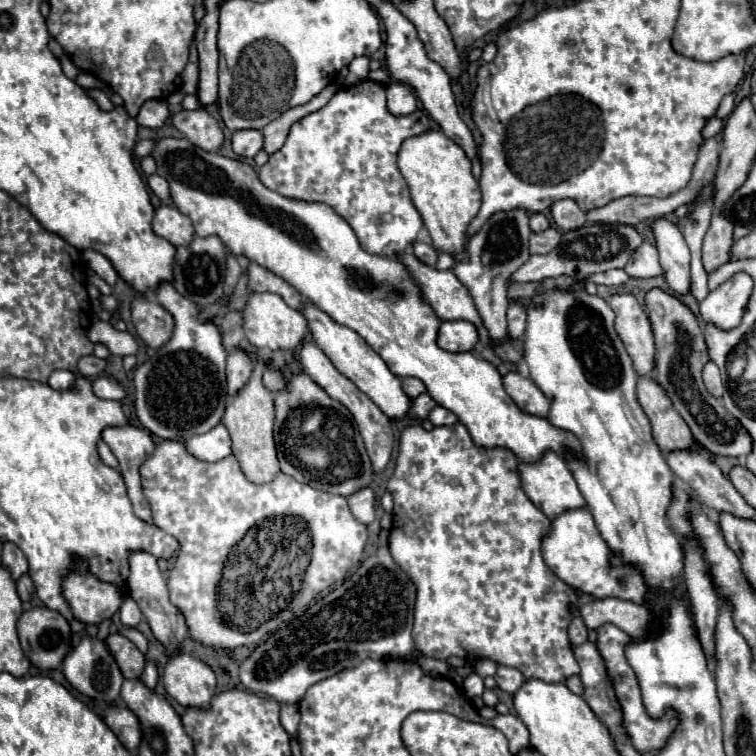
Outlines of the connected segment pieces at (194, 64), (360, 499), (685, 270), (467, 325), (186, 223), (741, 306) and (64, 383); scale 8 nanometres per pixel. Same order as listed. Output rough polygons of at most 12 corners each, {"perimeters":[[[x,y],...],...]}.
{"perimeters":[[[190,45],[190,59],[182,73],[182,93],[196,93],[198,51]],[[360,489],[348,497],[350,511],[360,523],[374,521],[374,493]],[[656,219],[666,285],[690,293],[690,251],[682,231]],[[442,321],[438,345],[470,351],[478,329],[470,321]],[[160,205],[152,229],[176,247],[194,237],[192,221]],[[736,273],[700,303],[718,329],[740,325],[752,279]],[[54,371],[48,385],[60,391],[74,391],[76,375],[72,371]]]}

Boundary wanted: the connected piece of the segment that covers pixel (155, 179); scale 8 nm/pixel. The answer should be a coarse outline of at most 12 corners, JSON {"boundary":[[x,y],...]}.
{"boundary":[[160,175],[148,177],[148,187],[164,203],[170,201],[170,189]]}

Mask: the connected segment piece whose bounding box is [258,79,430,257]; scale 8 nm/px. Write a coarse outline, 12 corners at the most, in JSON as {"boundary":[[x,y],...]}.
{"boundary":[[342,87],[258,177],[330,205],[394,257],[422,219],[396,155],[430,121],[386,87]]}

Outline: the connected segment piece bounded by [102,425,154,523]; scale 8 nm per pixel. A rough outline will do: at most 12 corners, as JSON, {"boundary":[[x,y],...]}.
{"boundary":[[106,427],[102,439],[120,461],[134,515],[152,523],[140,473],[154,449],[142,427]]}

